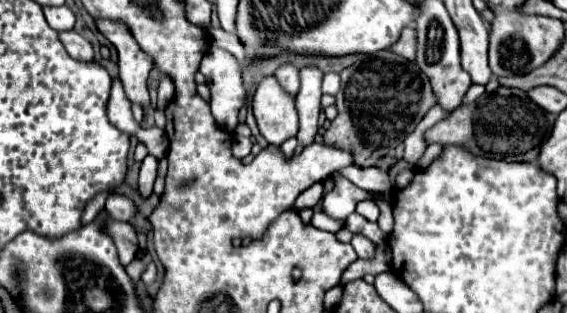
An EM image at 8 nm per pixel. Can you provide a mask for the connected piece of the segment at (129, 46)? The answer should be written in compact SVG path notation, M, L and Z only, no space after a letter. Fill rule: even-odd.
M97 21L97 27L119 53L119 79L127 99L131 103L139 103L145 109L149 105L147 75L153 69L151 59L137 47L125 25L113 21Z

